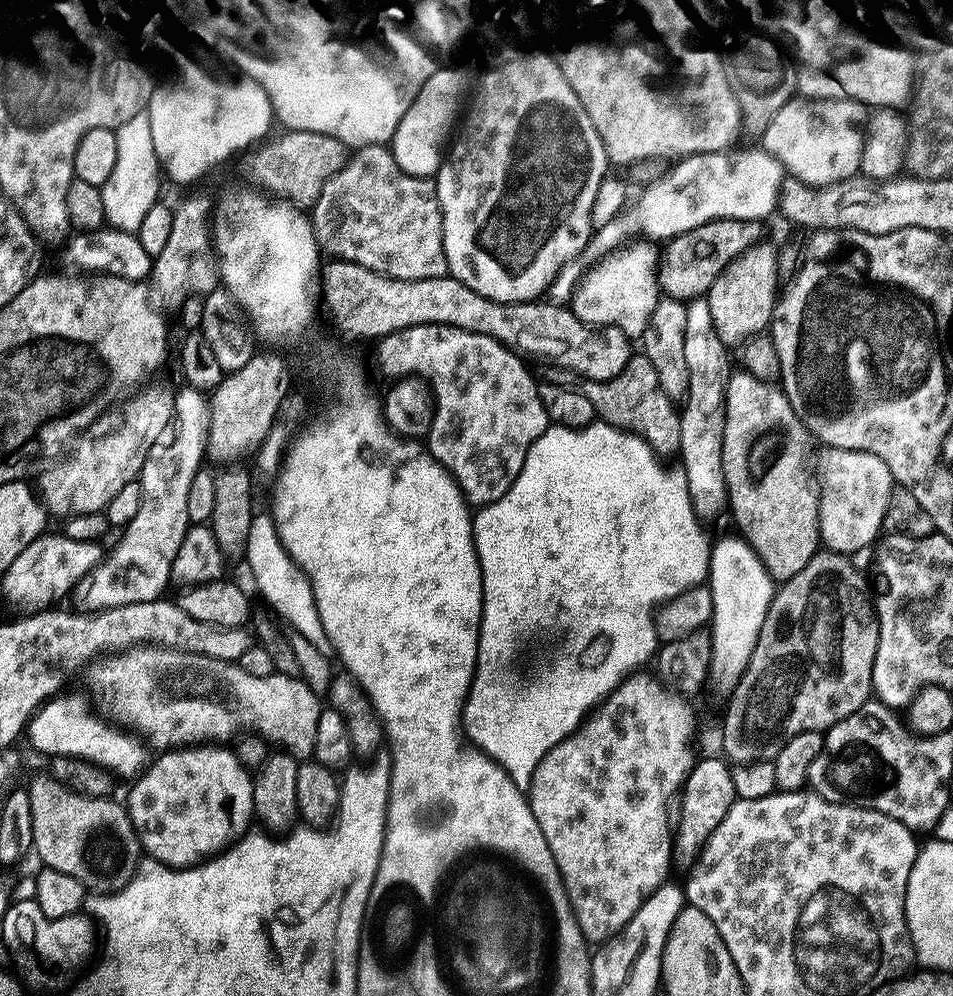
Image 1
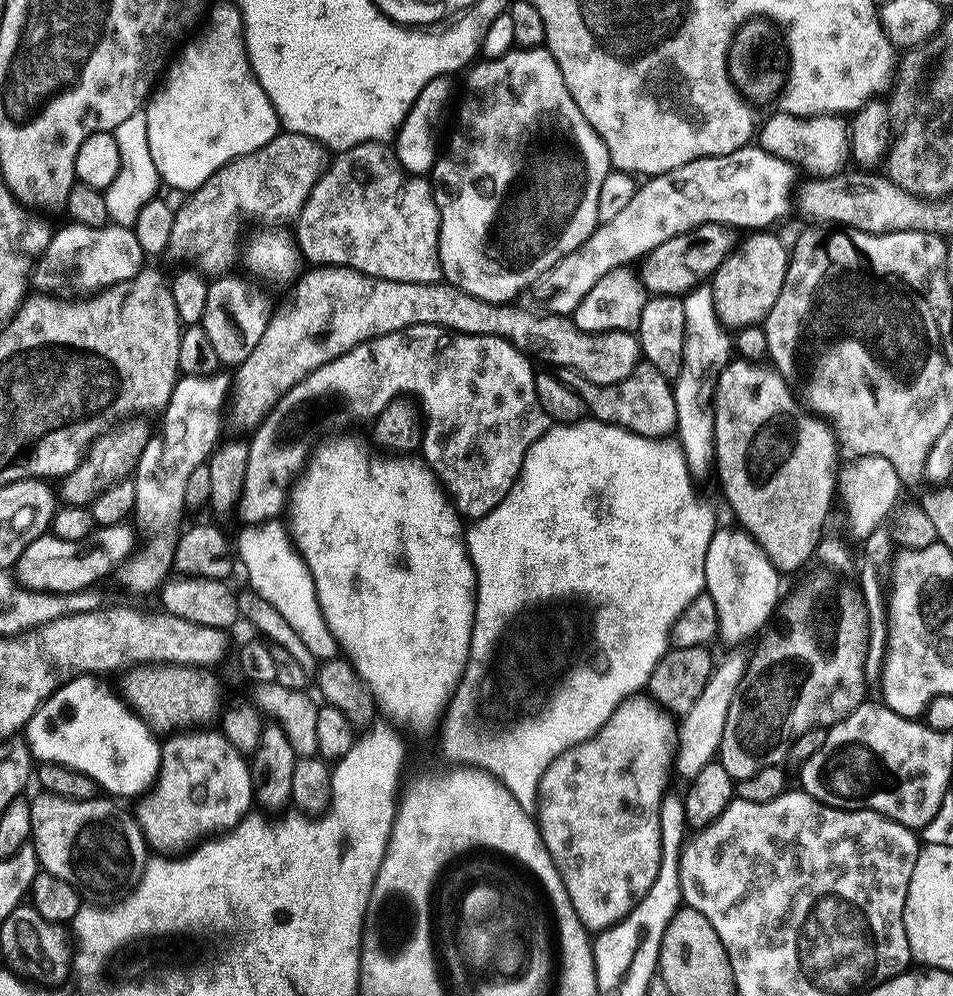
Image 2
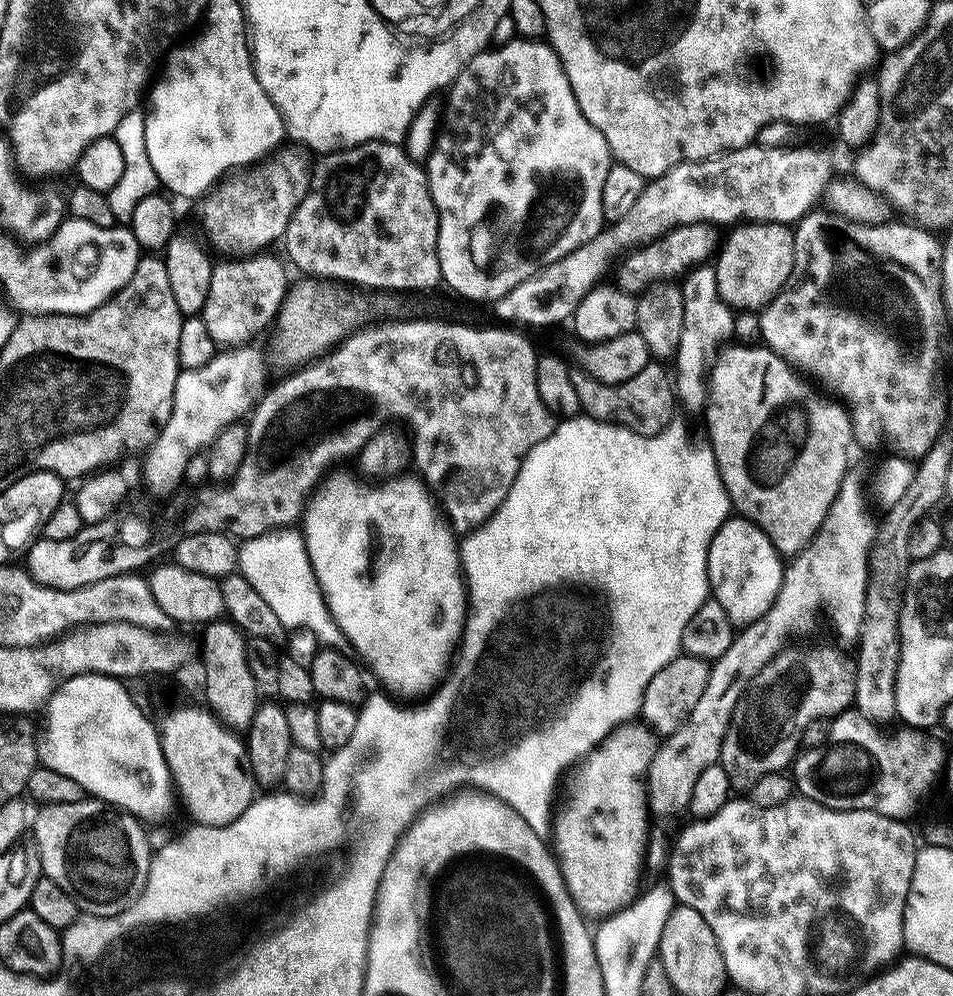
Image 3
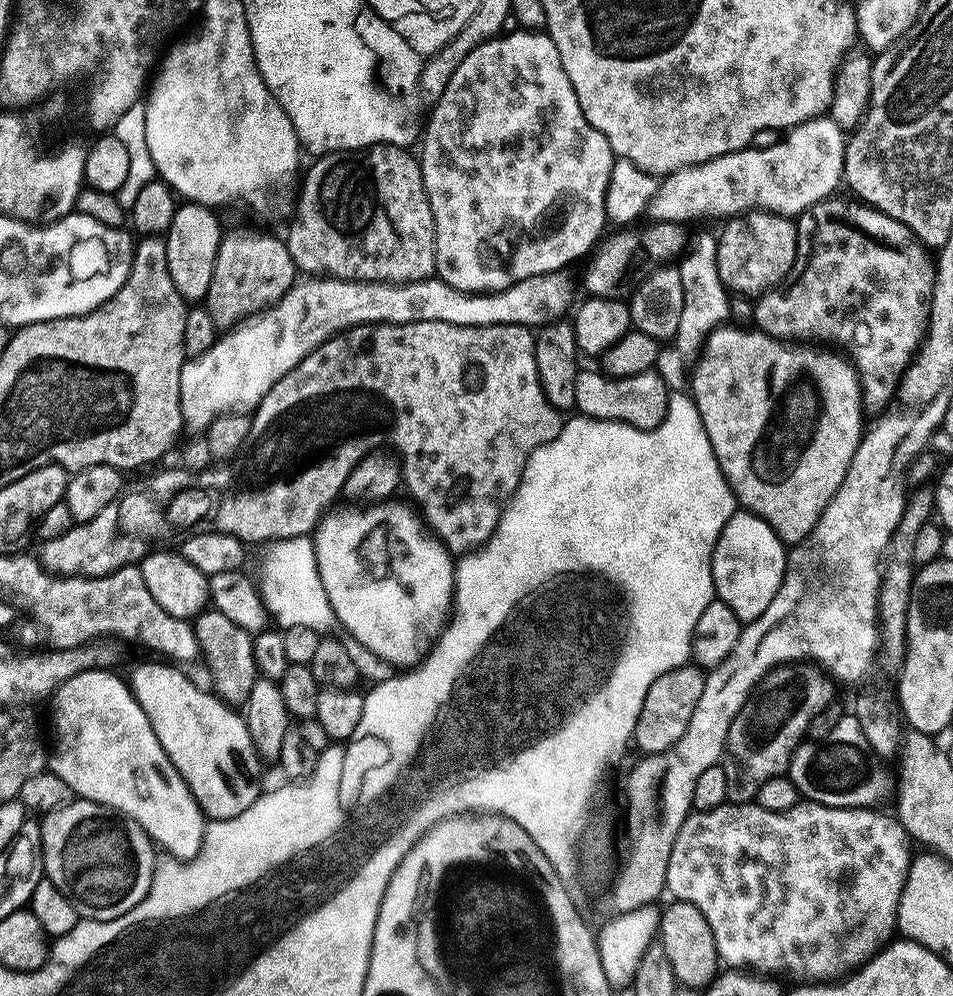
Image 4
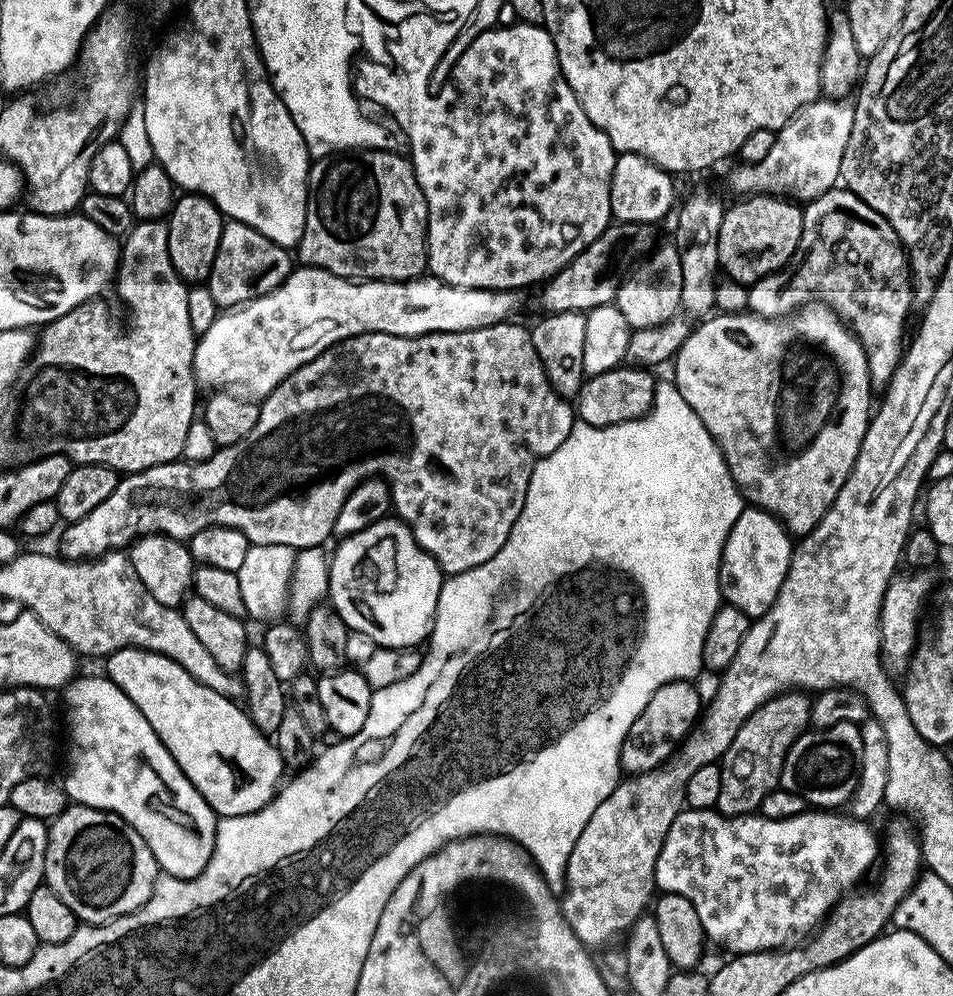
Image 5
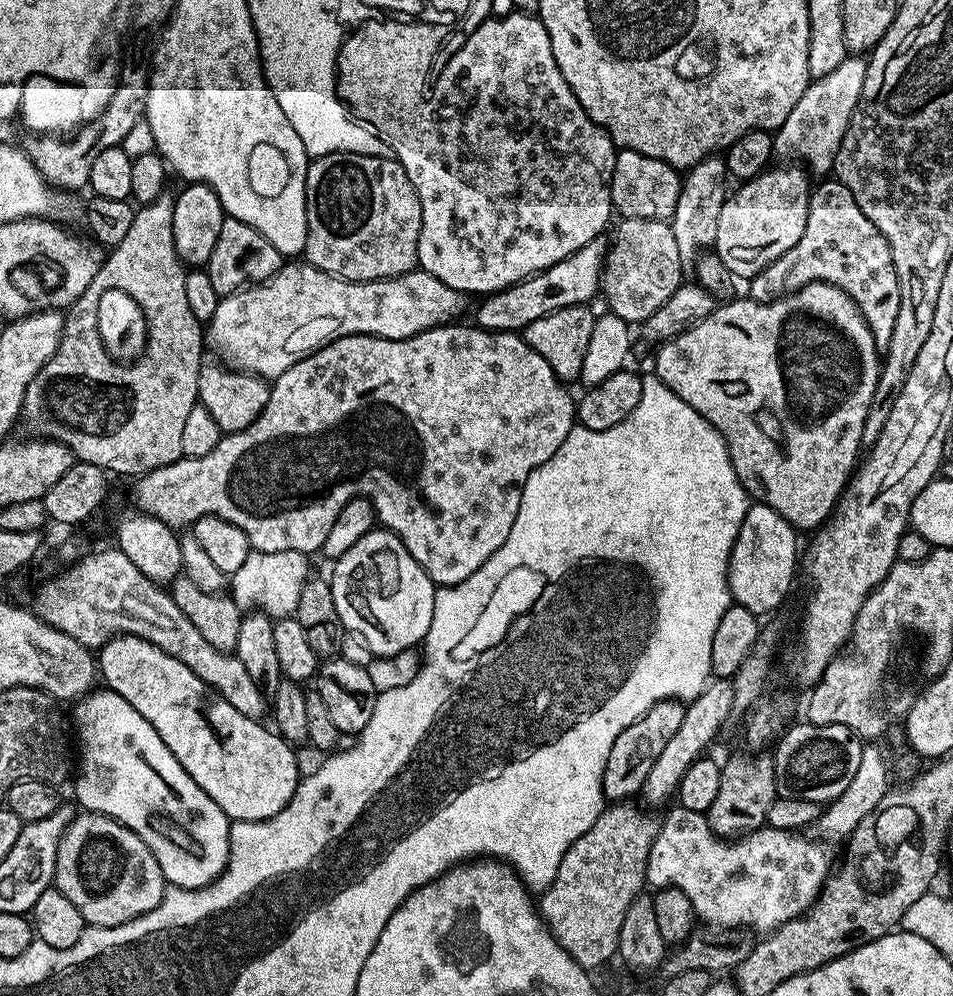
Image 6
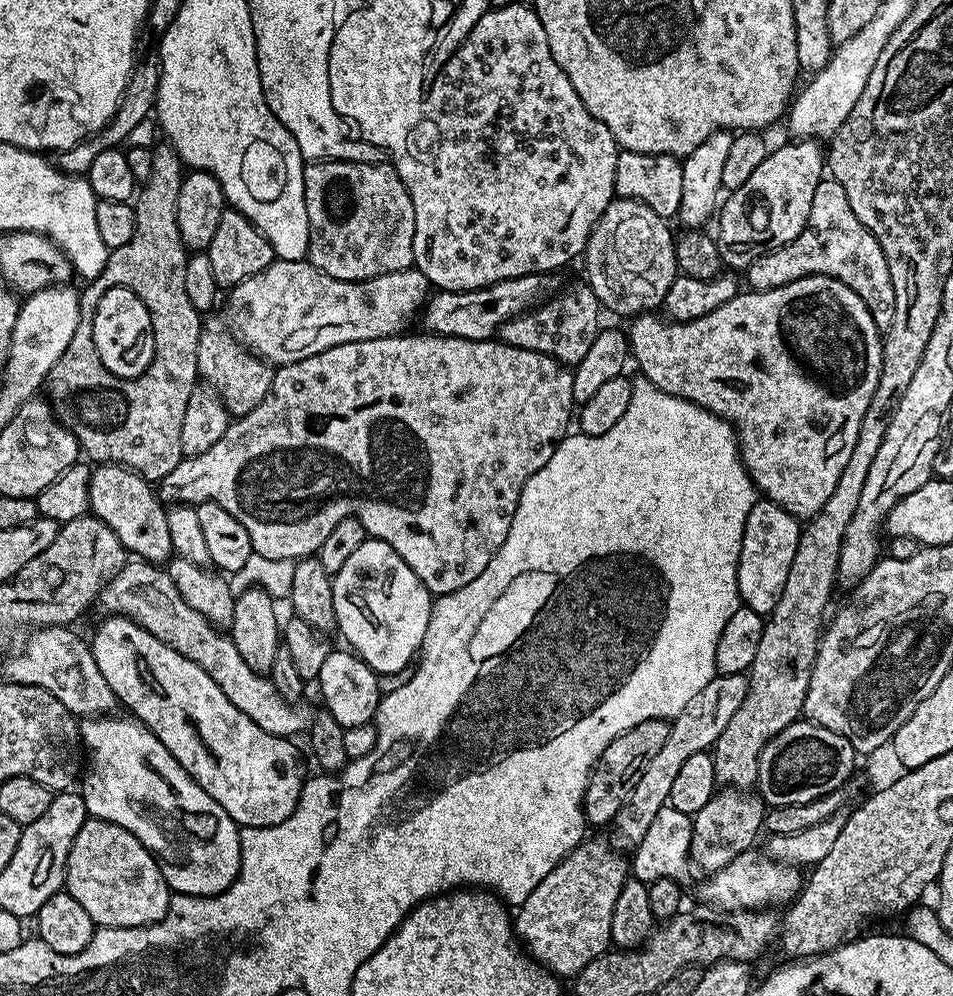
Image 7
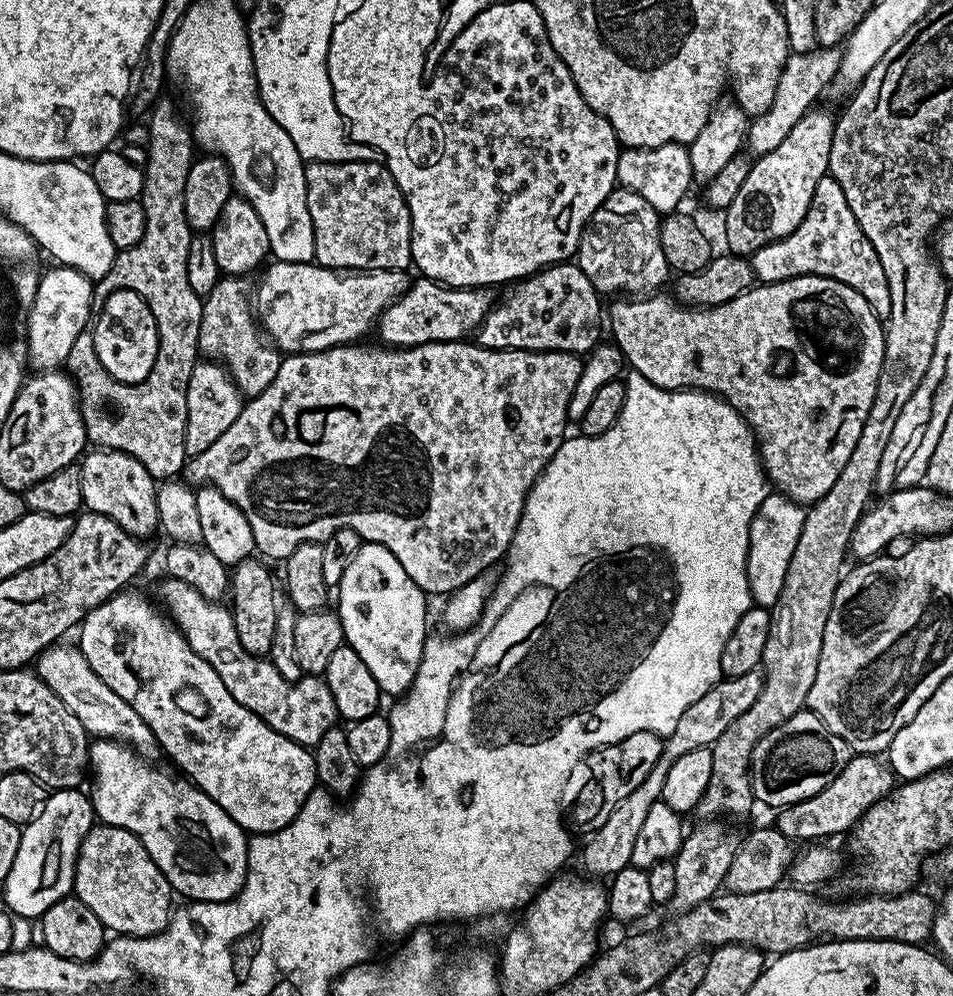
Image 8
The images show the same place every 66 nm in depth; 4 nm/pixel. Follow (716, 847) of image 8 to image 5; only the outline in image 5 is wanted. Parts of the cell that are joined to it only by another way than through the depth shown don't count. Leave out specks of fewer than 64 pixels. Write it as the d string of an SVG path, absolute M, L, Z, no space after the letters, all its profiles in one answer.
M792 690L770 699L755 716L742 722L742 730L734 734L734 742L724 751L720 773L722 790L718 794L715 811L723 816L750 816L759 809L762 798L780 783L780 767L784 764L790 746L809 727L812 718L812 700Z

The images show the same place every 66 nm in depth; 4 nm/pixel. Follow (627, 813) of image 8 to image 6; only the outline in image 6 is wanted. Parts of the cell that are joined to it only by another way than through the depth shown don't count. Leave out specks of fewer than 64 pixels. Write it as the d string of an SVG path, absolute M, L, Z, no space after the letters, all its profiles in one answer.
M716 678L705 684L702 694L698 694L685 707L682 726L678 726L674 738L670 738L662 754L658 754L658 762L654 762L654 766L650 766L650 774L646 774L642 789L642 797L644 796L646 803L667 805L669 803L667 800L677 795L682 774L686 774L686 770L690 770L692 763L707 753L704 751L711 746L712 739L715 738L720 727L727 722L728 716L733 715L733 706L734 690L731 679Z

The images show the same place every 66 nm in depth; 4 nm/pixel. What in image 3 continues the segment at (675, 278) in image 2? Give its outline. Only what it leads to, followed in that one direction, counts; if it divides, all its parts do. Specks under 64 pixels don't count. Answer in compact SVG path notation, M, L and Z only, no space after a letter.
M684 224L681 228L673 228L665 232L663 236L637 247L635 250L629 251L623 257L625 260L621 262L620 269L616 272L615 287L619 288L622 292L639 294L649 284L659 284L671 281L673 278L683 277L690 269L707 261L709 259L708 252L715 253L717 251L718 236L716 240L716 232L717 229L711 224Z

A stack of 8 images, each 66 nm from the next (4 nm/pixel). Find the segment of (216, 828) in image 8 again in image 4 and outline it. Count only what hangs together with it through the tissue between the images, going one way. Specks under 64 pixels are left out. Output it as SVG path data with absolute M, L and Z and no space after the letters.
M92 668L89 672L79 672L56 689L56 705L52 708L52 716L56 719L56 752L54 748L50 756L51 771L56 772L79 799L93 800L113 813L136 820L153 845L164 847L169 857L181 862L192 861L204 841L204 811L162 750L142 706L132 695L131 687L108 671Z

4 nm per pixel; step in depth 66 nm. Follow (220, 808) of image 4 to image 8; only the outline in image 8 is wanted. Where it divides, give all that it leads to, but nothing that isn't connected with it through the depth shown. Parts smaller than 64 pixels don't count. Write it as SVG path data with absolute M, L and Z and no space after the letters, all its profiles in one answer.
M125 590L116 593L94 610L90 610L88 615L80 621L78 625L78 633L80 632L78 647L80 653L86 658L86 662L90 662L90 670L94 670L94 674L98 674L98 678L102 678L102 682L106 682L106 686L110 686L110 690L114 690L114 694L118 694L118 698L130 702L130 706L134 706L134 710L138 710L142 722L146 722L146 726L150 726L150 730L162 752L165 752L185 772L181 773L191 783L195 784L201 792L208 795L214 802L218 802L218 806L222 806L222 810L226 810L226 814L230 814L230 818L234 818L234 822L239 828L244 829L245 833L248 834L263 834L282 830L300 813L300 808L306 802L306 798L317 787L316 763L312 757L312 752L305 745L278 734L278 730L274 730L269 724L262 722L262 718L258 718L258 714L246 710L246 706L239 704L234 698L234 694L230 694L230 690L226 690L222 678L218 678L218 674L214 674L214 666L210 666L210 662L198 658L198 654L194 654L194 650L190 650L186 638L180 633L179 628L172 623L171 619L164 614L159 616L156 613L155 606L146 597L139 596L138 593L132 591Z

